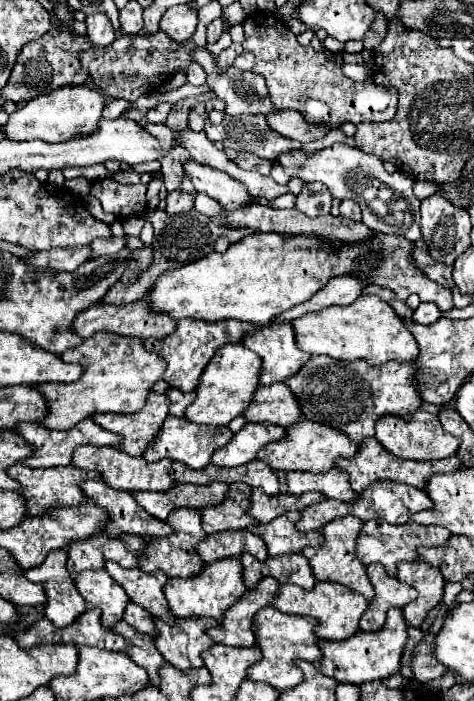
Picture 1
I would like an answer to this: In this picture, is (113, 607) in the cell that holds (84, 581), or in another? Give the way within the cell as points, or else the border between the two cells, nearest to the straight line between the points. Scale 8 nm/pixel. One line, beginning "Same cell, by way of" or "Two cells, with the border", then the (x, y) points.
Same cell, by way of (113, 606)

